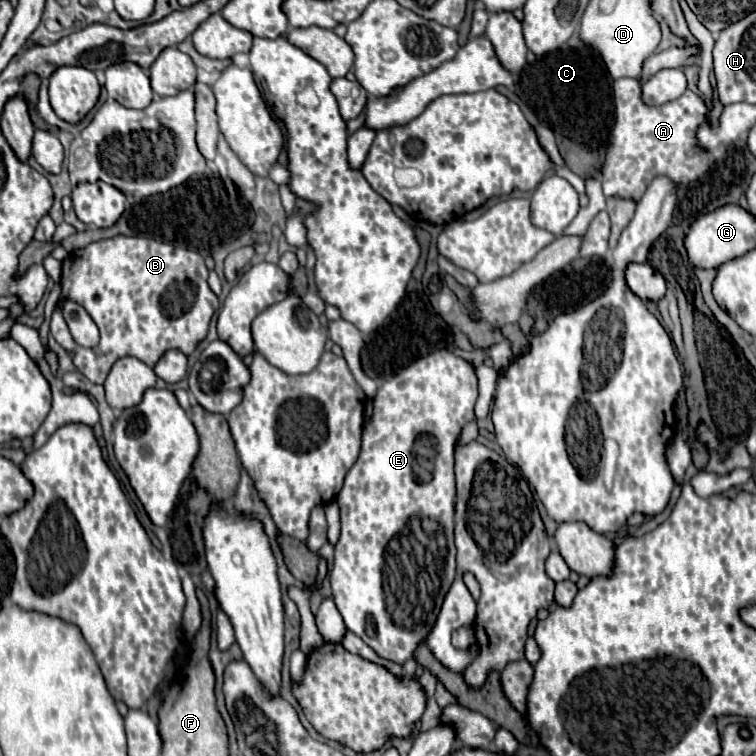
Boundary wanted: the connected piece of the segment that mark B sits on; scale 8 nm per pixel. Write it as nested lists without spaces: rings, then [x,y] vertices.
[[[116,236],[113,240],[93,242],[87,248],[73,250],[63,260],[61,296],[87,310],[87,314],[101,330],[101,342],[95,350],[77,346],[63,320],[63,314],[57,310],[50,319],[50,333],[67,352],[73,352],[73,364],[77,366],[77,370],[95,384],[103,384],[111,366],[125,356],[135,356],[147,366],[155,366],[161,354],[171,348],[181,350],[189,356],[197,348],[197,344],[207,336],[209,322],[215,310],[219,308],[219,300],[207,284],[207,274],[209,272],[201,254],[191,252],[187,248],[177,248],[173,244],[157,242],[153,238]]]

